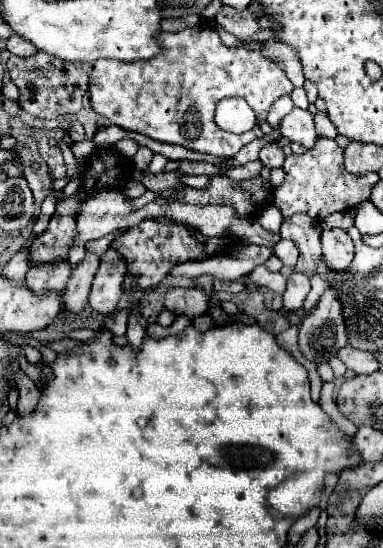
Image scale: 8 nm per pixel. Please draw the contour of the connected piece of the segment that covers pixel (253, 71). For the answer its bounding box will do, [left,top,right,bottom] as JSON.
[89,25,293,159]

